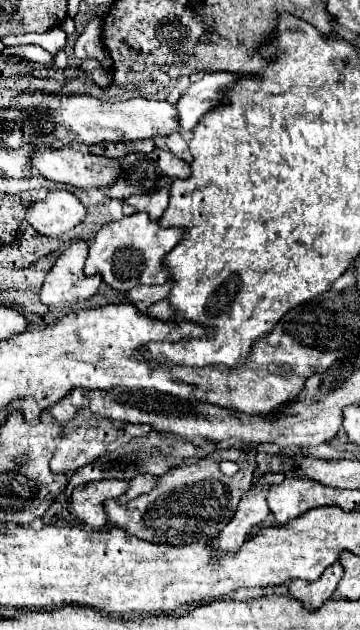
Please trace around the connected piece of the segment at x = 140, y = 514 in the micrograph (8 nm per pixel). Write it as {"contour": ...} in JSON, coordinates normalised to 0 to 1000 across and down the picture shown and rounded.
{"contour":[[[656,711],[617,714],[617,730],[650,730],[667,737],[667,749],[644,759],[622,756],[606,746],[606,733],[594,727],[561,727],[533,737],[511,737],[439,756],[428,778],[411,787],[411,803],[400,810],[350,806],[339,800],[289,800],[300,829],[317,835],[356,841],[361,851],[411,857],[422,863],[467,863],[506,867],[539,857],[594,857],[600,848],[639,829],[656,803],[700,771],[700,749],[711,743],[711,714],[694,711],[689,721],[667,721]]]}

